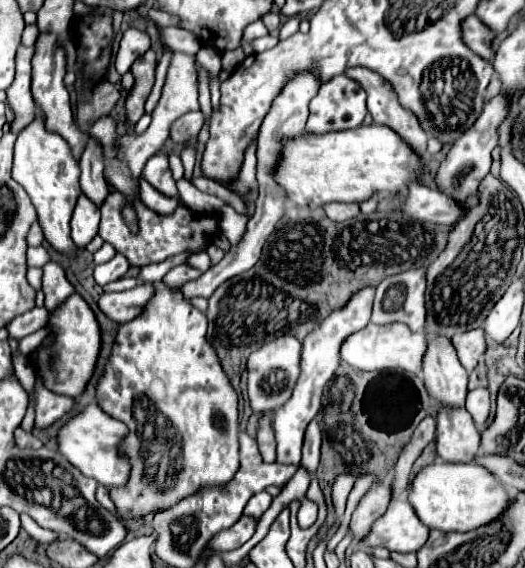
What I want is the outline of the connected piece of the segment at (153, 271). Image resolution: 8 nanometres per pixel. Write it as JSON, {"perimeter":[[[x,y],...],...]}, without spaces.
{"perimeter":[[[187,253],[187,255],[175,255],[175,257],[167,259],[167,261],[161,261],[161,263],[145,265],[145,267],[141,267],[141,271],[139,271],[139,279],[141,279],[143,283],[159,283],[169,269],[173,269],[175,265],[185,263],[187,257],[189,257],[189,253]]]}

